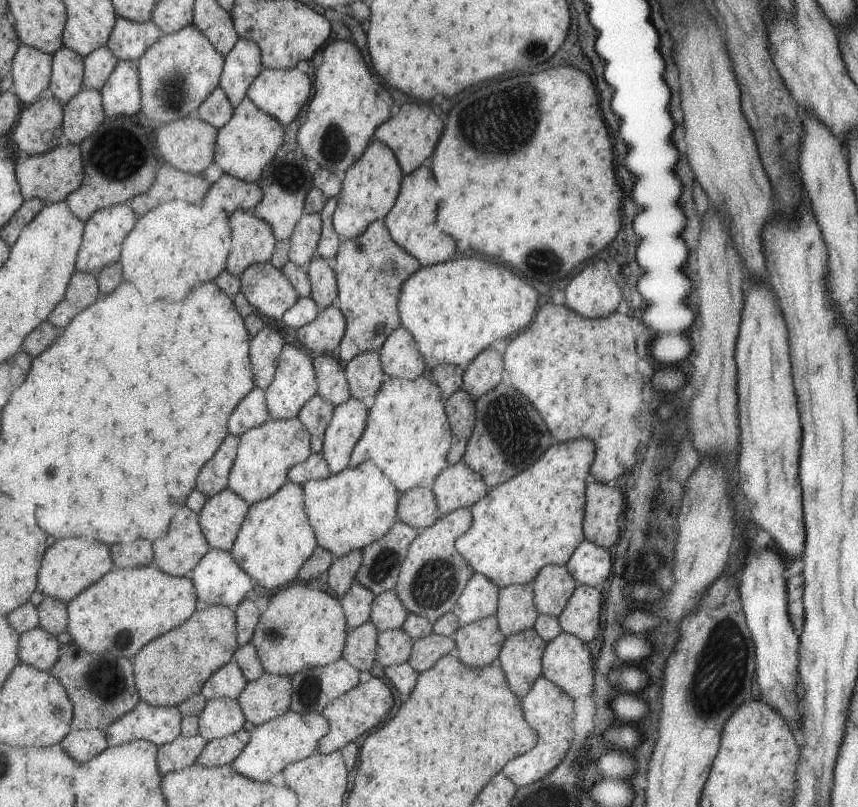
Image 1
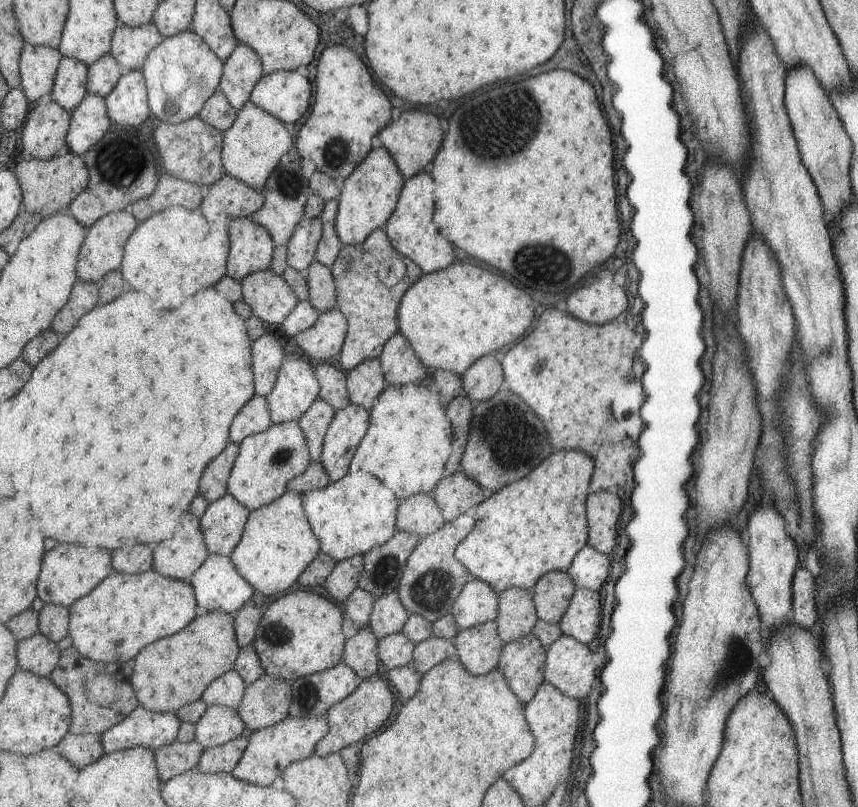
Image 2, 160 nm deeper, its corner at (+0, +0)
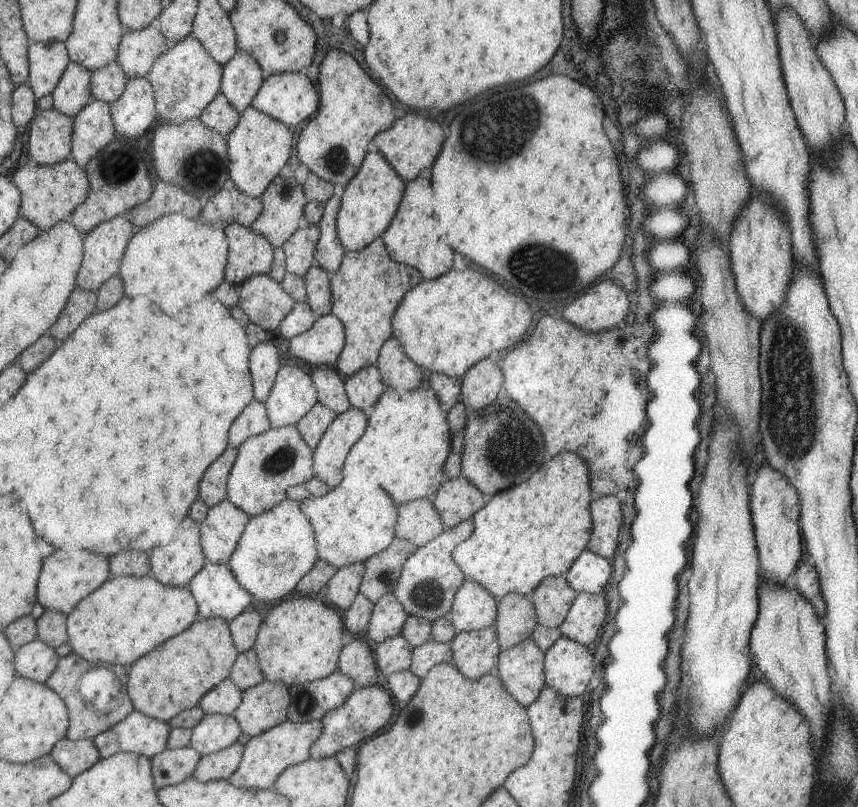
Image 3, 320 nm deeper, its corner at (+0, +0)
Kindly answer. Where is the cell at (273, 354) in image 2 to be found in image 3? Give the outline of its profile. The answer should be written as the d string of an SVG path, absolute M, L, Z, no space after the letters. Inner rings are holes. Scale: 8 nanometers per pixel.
M269 341L256 344L248 356L253 399L264 402L279 370L279 352Z

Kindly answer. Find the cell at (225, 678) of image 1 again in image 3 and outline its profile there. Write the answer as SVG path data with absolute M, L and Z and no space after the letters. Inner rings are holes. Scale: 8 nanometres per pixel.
M227 677L219 684L210 688L201 699L199 699L198 707L207 713L221 713L222 715L231 715L241 702L242 691L237 688L236 684Z

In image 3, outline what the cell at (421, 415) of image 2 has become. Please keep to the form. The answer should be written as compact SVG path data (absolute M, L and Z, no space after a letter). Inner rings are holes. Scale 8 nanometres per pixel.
M419 385L410 391L396 391L392 388L386 387L381 393L381 396L377 399L373 408L368 412L366 417L367 426L365 432L359 437L359 440L351 446L342 466L342 481L353 480L357 482L357 474L371 474L373 480L379 484L379 486L389 495L389 498L396 504L396 506L408 503L415 499L431 499L435 496L436 490L442 482L445 482L448 478L445 476L442 466L444 465L446 456L450 451L451 435L449 434L449 427L446 421L446 412L441 410L440 404L438 403L437 397L431 387L425 388L425 386Z

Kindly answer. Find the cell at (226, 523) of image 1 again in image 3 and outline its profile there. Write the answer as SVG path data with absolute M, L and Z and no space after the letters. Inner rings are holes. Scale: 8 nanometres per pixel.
M227 498L219 504L209 507L205 518L198 524L200 545L206 560L212 563L226 564L248 520L249 516L240 508L233 506Z

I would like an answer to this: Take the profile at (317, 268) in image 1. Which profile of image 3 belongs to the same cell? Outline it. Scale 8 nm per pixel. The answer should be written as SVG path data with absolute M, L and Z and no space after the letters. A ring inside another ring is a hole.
M315 265L309 267L302 276L306 288L306 303L315 316L331 313L331 291L328 273Z

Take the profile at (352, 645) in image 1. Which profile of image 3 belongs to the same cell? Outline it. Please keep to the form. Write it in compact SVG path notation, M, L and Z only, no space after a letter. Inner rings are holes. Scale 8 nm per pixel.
M354 639L343 645L339 654L339 670L348 676L355 688L368 687L377 682L373 654L363 639Z

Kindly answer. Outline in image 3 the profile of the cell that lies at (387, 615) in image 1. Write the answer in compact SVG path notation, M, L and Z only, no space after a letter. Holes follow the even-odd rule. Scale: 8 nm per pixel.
M393 593L384 594L374 602L364 637L379 644L385 639L401 635L407 615Z

